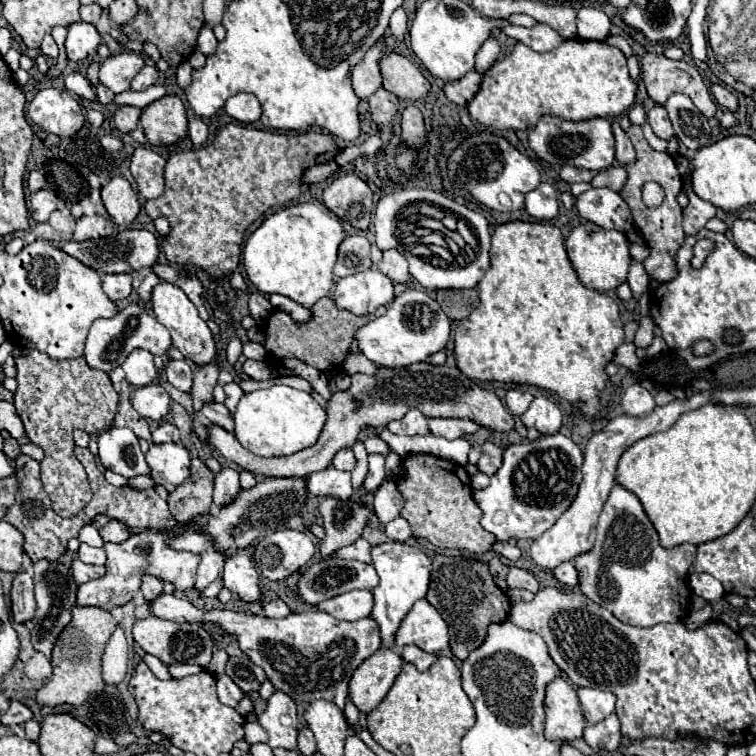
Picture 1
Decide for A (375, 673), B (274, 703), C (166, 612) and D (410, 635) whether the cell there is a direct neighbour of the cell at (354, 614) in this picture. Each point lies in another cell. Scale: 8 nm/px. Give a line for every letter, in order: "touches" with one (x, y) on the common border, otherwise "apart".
A: apart
B: apart
C: touches (338, 618)
D: apart

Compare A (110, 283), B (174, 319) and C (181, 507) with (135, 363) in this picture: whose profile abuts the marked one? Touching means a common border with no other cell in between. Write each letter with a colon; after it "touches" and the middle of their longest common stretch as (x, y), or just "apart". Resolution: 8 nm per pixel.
A: apart
B: apart
C: apart

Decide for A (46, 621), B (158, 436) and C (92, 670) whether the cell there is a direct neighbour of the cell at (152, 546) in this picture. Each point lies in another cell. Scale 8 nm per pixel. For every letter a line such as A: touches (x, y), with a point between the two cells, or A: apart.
A: touches (76, 596)
B: apart
C: touches (94, 606)

